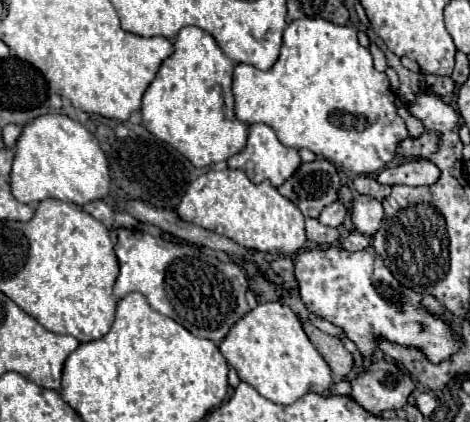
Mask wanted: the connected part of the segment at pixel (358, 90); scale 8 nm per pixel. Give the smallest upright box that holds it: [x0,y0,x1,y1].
[232,19,408,175]

